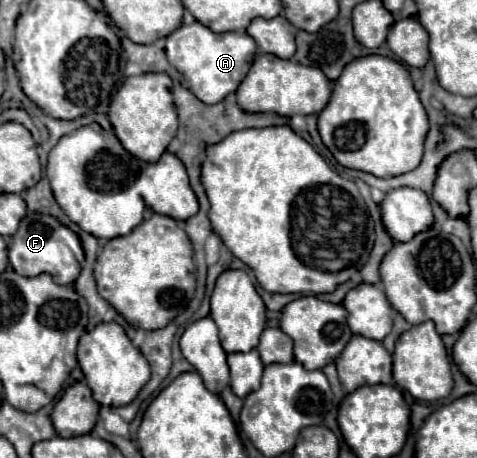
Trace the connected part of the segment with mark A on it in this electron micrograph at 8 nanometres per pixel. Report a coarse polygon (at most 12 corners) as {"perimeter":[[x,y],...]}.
{"perimeter":[[202,23],[166,37],[166,55],[202,103],[246,77],[256,43]]}

